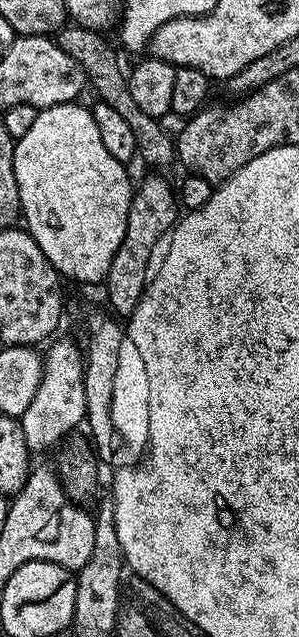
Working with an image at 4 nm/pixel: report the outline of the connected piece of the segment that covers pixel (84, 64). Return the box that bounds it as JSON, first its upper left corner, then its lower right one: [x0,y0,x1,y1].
[55,24,177,168]

